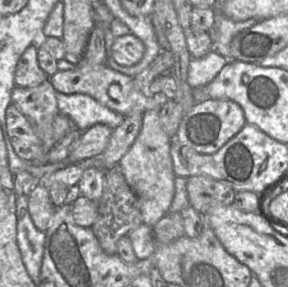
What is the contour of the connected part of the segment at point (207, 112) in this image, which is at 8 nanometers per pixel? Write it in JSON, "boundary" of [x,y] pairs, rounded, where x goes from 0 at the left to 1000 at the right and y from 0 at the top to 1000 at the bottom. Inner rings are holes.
{"boundary":[[[726,345],[681,359],[656,390],[639,397],[604,488],[694,537],[740,537],[854,432],[847,387],[830,362],[806,348]]]}

